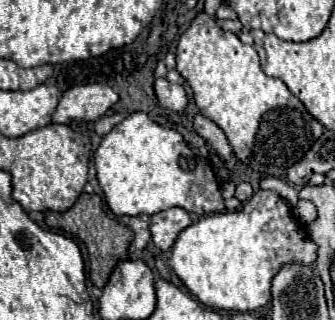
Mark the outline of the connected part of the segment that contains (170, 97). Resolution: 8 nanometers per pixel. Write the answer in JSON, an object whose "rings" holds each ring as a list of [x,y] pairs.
{"rings":[[[165,77],[155,79],[155,95],[157,95],[159,103],[171,111],[183,113],[183,109],[187,107],[187,93],[185,93],[183,85],[171,83]]]}

